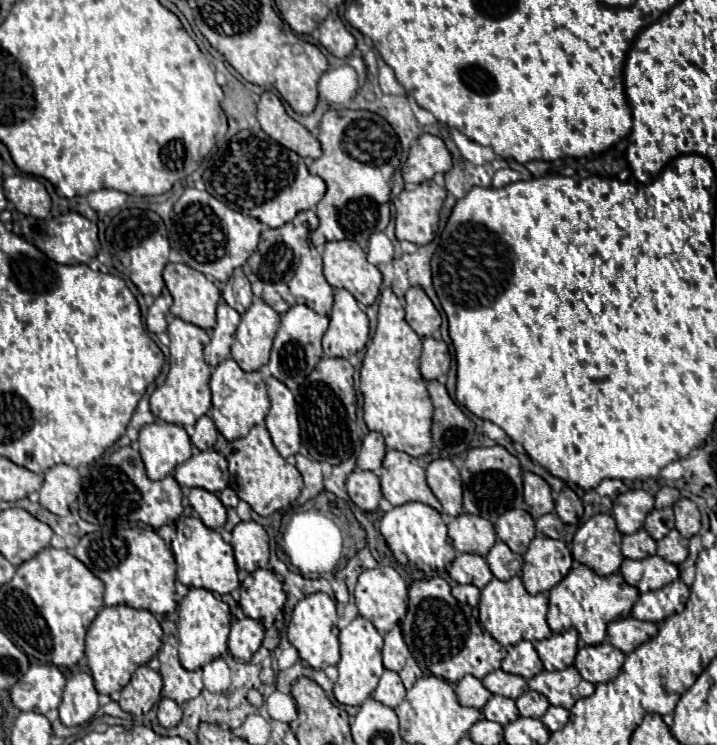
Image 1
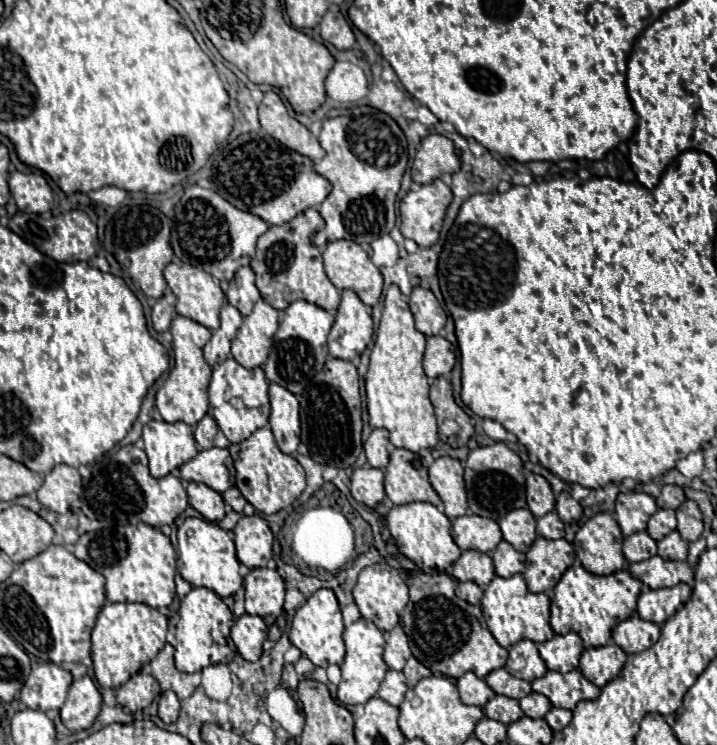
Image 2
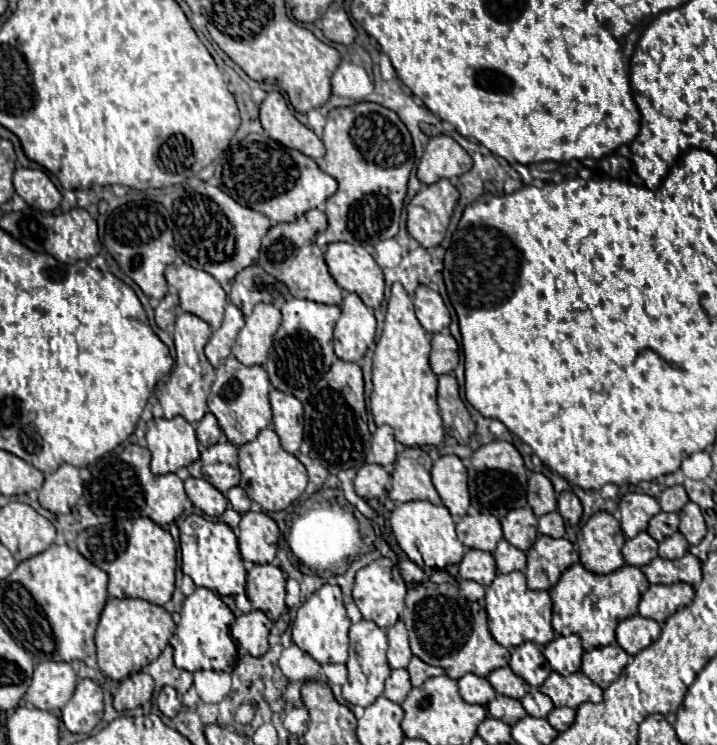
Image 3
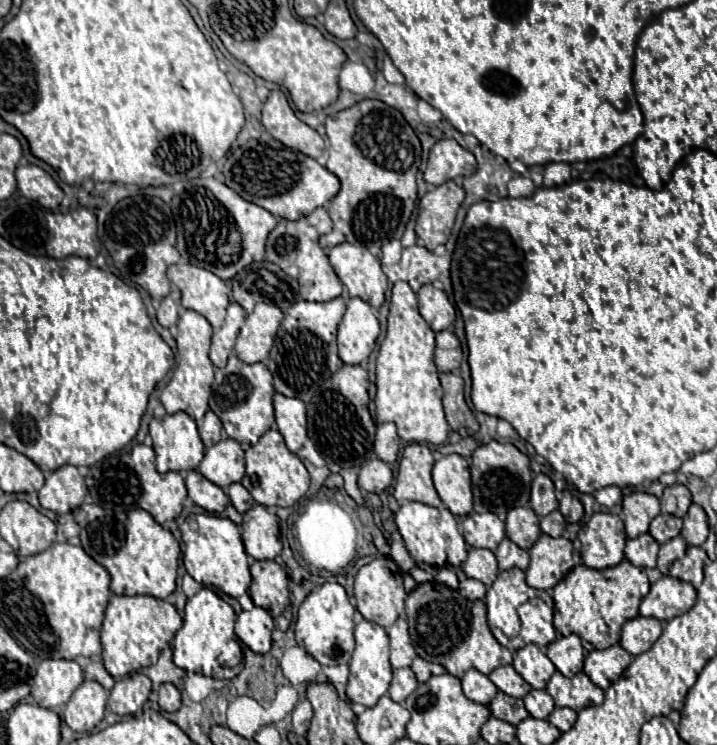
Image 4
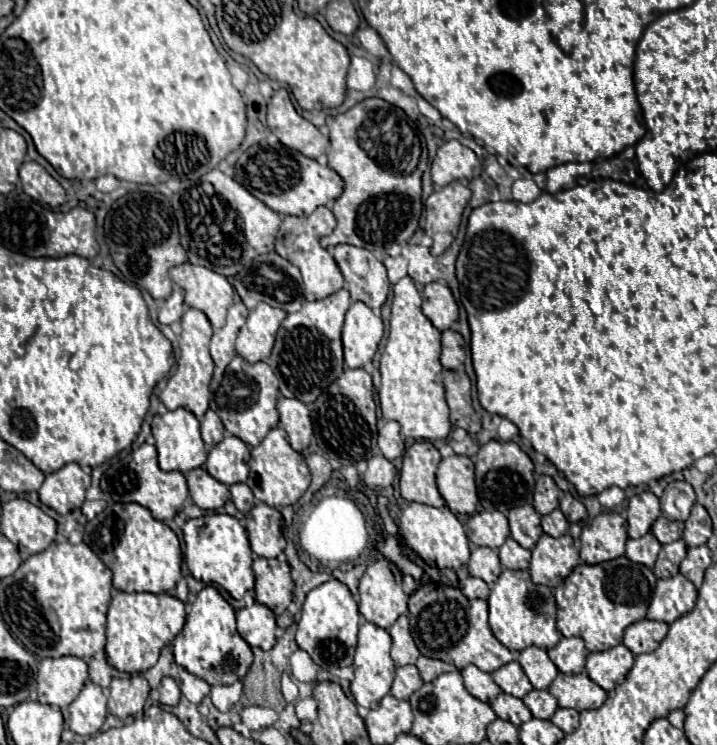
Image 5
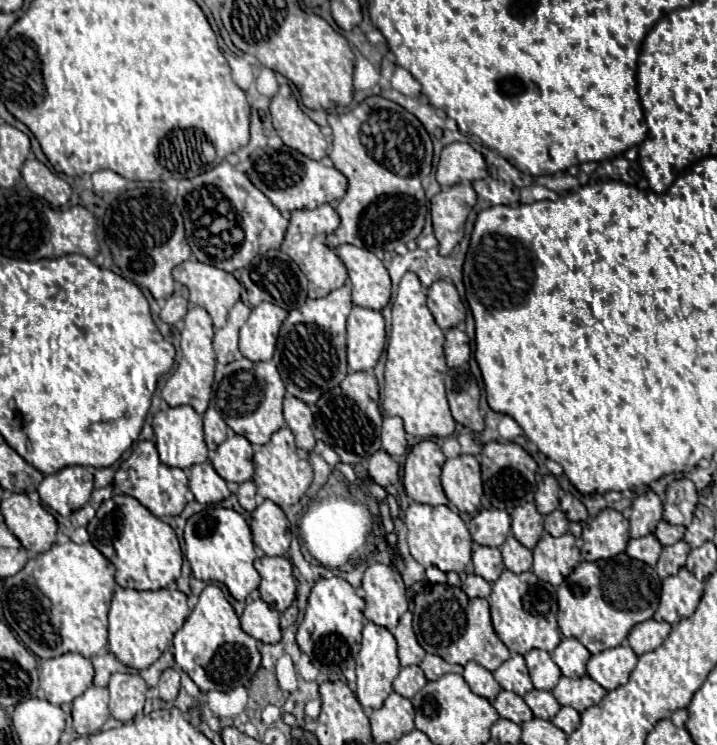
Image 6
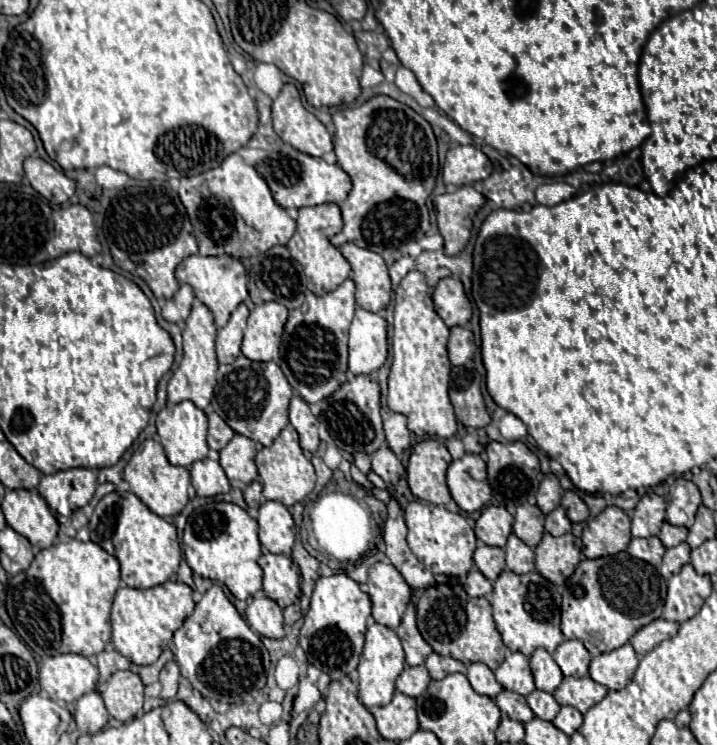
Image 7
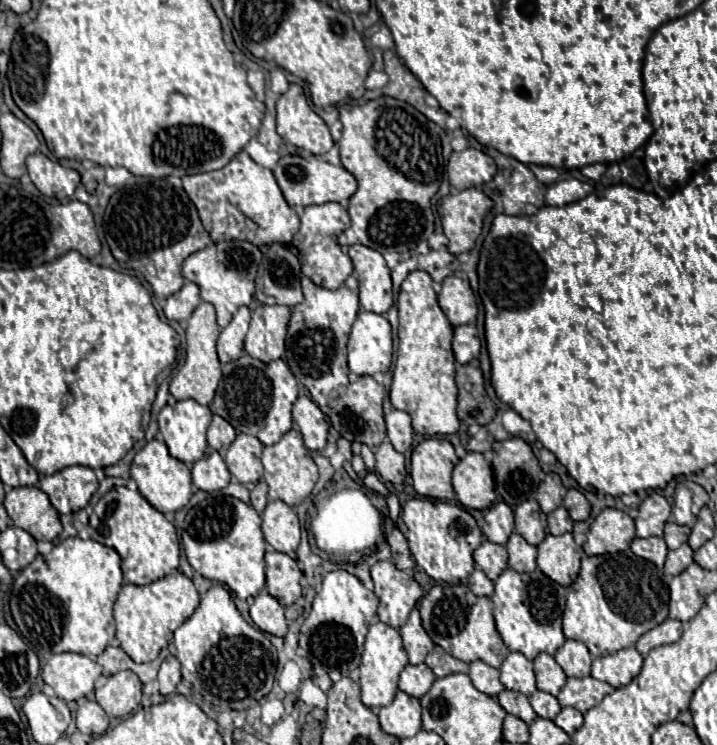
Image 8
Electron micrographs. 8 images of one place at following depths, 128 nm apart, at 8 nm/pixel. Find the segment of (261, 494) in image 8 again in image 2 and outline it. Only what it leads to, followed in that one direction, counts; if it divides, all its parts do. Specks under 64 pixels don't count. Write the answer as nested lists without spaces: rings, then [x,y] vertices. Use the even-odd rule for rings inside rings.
[[[228,488],[228,492],[224,492],[222,494],[222,498],[224,498],[224,502],[226,504],[230,504],[236,512],[242,512],[242,508],[244,508],[244,504],[246,504],[246,498],[240,494],[240,490],[238,488]]]

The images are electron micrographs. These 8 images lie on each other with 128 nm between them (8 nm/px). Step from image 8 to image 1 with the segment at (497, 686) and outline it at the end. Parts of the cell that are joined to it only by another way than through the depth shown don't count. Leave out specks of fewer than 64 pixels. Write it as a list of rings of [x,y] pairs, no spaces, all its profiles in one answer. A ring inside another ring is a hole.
[[[464,676],[456,686],[456,696],[458,696],[458,702],[462,706],[470,706],[470,708],[476,708],[476,710],[482,710],[482,706],[490,700],[490,692],[482,686],[482,682],[474,676]]]

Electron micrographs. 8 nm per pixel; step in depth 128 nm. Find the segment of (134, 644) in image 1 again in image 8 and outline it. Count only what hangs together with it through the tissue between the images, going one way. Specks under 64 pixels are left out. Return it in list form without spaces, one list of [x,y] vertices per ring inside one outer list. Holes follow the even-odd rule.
[[[180,572],[168,574],[148,586],[124,584],[118,600],[114,604],[114,620],[116,620],[116,638],[120,648],[134,662],[152,662],[158,658],[160,650],[168,646],[172,640],[172,632],[192,616],[198,606],[198,592],[190,578]]]

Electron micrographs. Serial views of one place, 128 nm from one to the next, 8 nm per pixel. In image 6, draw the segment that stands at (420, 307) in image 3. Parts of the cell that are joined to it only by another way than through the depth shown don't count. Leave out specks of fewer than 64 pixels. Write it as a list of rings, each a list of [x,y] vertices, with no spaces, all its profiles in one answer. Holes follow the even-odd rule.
[[[438,280],[428,288],[428,308],[442,330],[448,330],[464,320],[466,308],[448,280]]]

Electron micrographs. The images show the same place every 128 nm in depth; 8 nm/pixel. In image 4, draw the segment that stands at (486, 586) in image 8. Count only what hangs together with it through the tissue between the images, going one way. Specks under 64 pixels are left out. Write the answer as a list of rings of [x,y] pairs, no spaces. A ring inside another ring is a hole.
[[[464,578],[460,582],[460,594],[466,598],[466,600],[484,600],[486,596],[486,586],[478,580],[472,580],[472,578]]]

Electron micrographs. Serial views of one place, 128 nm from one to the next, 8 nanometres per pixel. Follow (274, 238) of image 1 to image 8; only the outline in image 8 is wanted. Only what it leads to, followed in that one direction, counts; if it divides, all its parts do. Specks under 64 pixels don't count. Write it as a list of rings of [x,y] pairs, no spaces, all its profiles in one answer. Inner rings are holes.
[[[328,202],[328,204],[306,206],[300,216],[300,230],[288,244],[290,252],[300,260],[301,272],[306,278],[310,278],[314,284],[336,290],[340,284],[352,274],[352,260],[348,254],[342,254],[338,242],[334,237],[350,227],[351,220],[346,208],[340,204]]]

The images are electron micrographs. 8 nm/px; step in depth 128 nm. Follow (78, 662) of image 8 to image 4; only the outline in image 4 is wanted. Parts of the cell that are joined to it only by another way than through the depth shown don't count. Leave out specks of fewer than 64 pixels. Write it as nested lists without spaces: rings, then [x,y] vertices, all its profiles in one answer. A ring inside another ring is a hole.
[[[44,660],[34,676],[32,698],[42,708],[58,710],[70,700],[82,680],[82,668],[74,660]]]

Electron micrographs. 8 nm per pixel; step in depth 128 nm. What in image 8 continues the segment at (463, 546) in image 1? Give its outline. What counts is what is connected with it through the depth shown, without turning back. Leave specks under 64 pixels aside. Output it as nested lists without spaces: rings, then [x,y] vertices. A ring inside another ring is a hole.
[[[498,502],[492,508],[488,508],[488,512],[484,514],[482,534],[490,542],[504,546],[512,530],[514,530],[514,512],[510,510],[510,506],[506,506],[504,502]]]

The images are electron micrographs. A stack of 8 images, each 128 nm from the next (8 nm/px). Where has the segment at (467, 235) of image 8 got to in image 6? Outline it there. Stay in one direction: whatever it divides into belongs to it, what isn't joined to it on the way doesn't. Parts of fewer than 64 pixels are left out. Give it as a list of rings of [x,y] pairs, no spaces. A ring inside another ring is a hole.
[[[454,184],[440,190],[430,200],[430,214],[434,236],[440,242],[440,256],[448,256],[452,248],[464,236],[464,222],[472,206],[476,204],[476,192],[472,186]]]

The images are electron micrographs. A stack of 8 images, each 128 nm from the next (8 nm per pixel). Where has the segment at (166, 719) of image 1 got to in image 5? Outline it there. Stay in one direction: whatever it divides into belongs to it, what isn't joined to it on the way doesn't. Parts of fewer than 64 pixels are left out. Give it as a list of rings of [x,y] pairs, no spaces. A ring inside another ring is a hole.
[[[164,678],[158,692],[160,692],[160,704],[164,704],[164,706],[176,706],[182,698],[180,686],[174,678]]]

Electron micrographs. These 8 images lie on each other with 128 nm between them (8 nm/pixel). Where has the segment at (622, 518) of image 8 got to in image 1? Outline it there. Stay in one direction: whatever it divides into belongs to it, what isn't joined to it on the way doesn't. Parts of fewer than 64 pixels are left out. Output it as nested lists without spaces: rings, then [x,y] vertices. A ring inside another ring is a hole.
[[[596,514],[574,534],[572,556],[596,574],[614,574],[624,560],[620,542],[622,534],[618,532],[614,518],[608,514]]]

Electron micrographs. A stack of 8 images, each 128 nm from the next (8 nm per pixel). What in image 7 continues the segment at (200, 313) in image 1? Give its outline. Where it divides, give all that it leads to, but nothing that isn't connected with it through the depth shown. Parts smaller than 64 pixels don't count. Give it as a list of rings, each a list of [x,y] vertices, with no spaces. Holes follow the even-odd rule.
[[[200,254],[188,256],[178,264],[176,278],[178,278],[178,282],[190,284],[192,290],[194,290],[194,296],[212,310],[214,322],[217,326],[216,336],[218,336],[218,330],[224,328],[224,324],[228,322],[228,316],[236,310],[236,306],[248,298],[246,270],[244,270],[242,262],[232,258],[232,256],[222,256],[222,258],[200,256]]]

